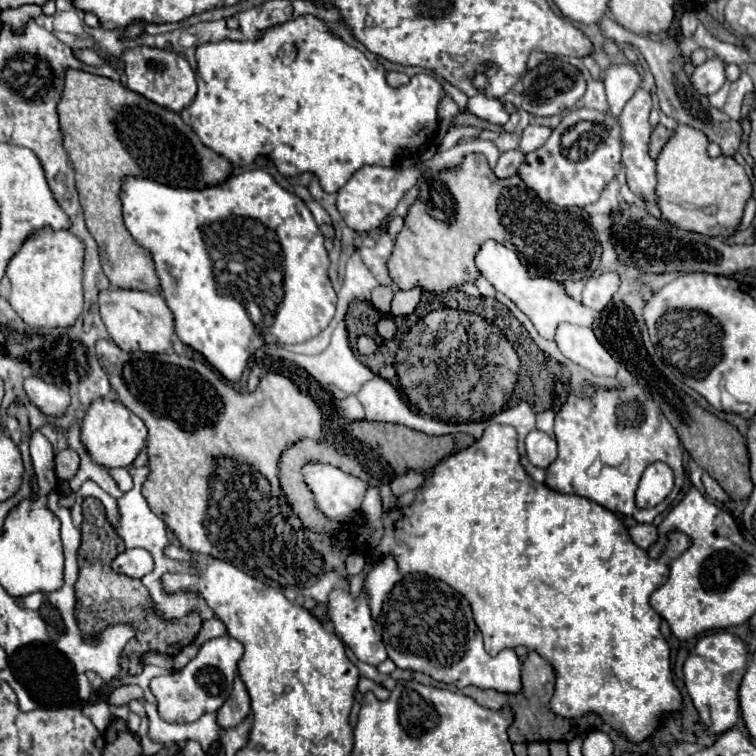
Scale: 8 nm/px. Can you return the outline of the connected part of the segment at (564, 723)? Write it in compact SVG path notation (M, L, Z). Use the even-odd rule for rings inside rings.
M530 651L526 661L522 663L522 691L516 695L508 695L508 693L498 693L492 689L478 689L478 687L466 687L462 693L472 697L478 705L488 707L488 709L502 709L504 705L510 705L516 711L516 719L508 729L508 737L512 743L534 743L534 741L572 741L578 735L590 733L594 729L602 727L602 719L596 715L586 715L580 719L564 719L564 717L556 717L550 711L550 697L554 693L554 669L550 667L550 663L540 657L536 651Z

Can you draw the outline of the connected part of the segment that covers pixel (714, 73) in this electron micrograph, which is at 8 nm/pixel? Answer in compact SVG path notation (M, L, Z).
M712 57L700 67L696 67L692 75L692 85L698 93L702 95L712 95L716 93L724 83L726 83L726 63L720 57Z

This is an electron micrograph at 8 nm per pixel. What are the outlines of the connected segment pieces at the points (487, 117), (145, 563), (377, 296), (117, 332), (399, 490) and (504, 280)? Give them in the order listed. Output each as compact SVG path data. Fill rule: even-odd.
M476 95L468 99L466 113L472 113L492 125L504 125L508 121L508 113L504 111L502 103L498 99L490 99L486 95Z
M126 549L114 559L112 569L116 573L140 579L154 569L154 559L146 549Z
M376 287L372 291L372 299L370 303L378 309L378 311L384 311L384 313L390 313L390 301L394 297L394 291L390 287Z
M108 289L98 295L102 321L112 337L112 341L124 351L144 351L144 353L168 353L172 349L174 337L174 317L160 293L146 291L126 291Z
M410 471L410 473L406 473L404 477L396 477L396 479L390 483L392 495L394 495L394 497L400 497L402 493L420 487L420 485L422 485L422 479L424 479L424 475L422 475L422 473L416 473L416 471Z
M486 241L482 245L482 249L476 255L476 267L500 293L504 293L512 303L518 305L518 309L534 323L536 331L544 339L554 339L556 327L560 323L574 323L580 327L590 327L594 321L592 309L570 299L564 293L564 285L554 283L552 279L546 279L546 277L530 277L528 267L520 263L518 255L496 241Z

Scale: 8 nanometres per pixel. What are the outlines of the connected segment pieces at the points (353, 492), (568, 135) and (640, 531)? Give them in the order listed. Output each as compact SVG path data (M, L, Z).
M310 463L302 469L306 485L314 491L318 509L338 521L360 517L360 505L368 485L332 465Z
M582 107L564 115L560 125L552 129L548 141L524 157L518 175L544 203L554 203L558 207L586 207L600 197L604 185L616 175L620 149L618 119Z
M636 523L632 527L628 527L628 535L632 537L632 541L640 547L640 549L648 549L656 539L658 539L658 531L654 525L646 525L646 523Z

